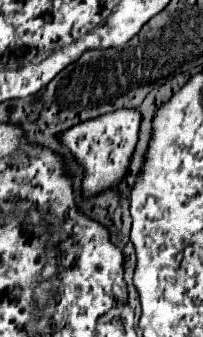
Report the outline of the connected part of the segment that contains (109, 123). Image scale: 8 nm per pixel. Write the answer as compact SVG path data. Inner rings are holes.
M120 108L116 112L108 112L96 116L94 120L76 124L58 134L58 142L66 146L72 152L74 160L84 168L84 178L82 178L84 198L98 196L100 192L112 188L126 176L132 162L132 154L140 138L140 122L142 122L142 114L138 108Z

